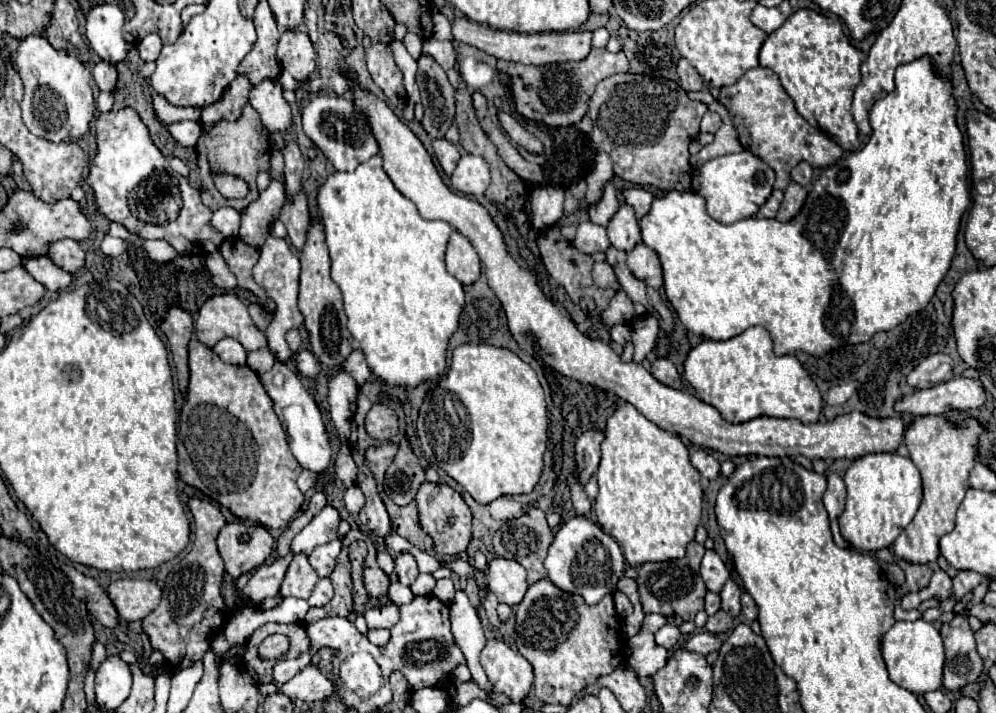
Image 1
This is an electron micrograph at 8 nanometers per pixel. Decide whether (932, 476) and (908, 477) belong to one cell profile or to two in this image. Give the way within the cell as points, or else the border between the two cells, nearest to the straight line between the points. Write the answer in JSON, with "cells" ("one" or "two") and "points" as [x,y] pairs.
{"cells":"two","points":[[891,548],[897,536],[907,528],[915,517],[923,497],[922,478],[919,469],[913,464],[911,457],[909,457]]}

